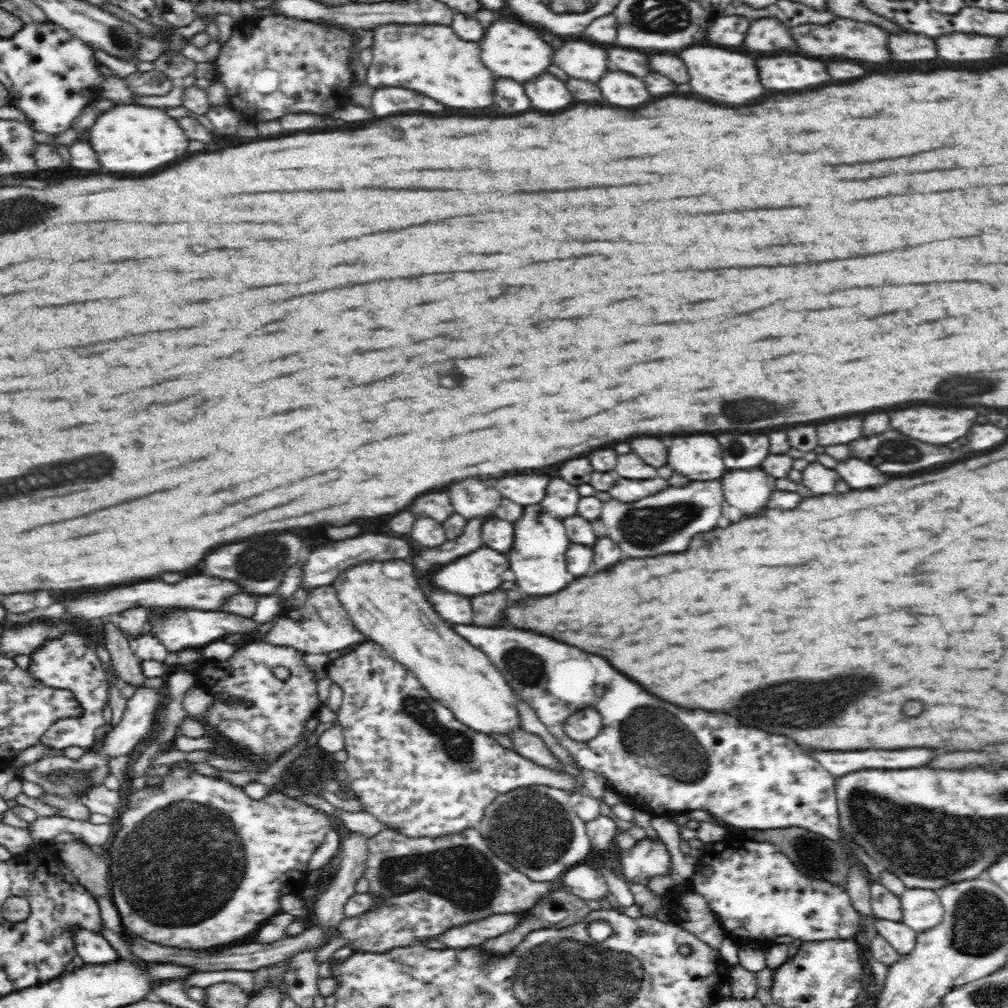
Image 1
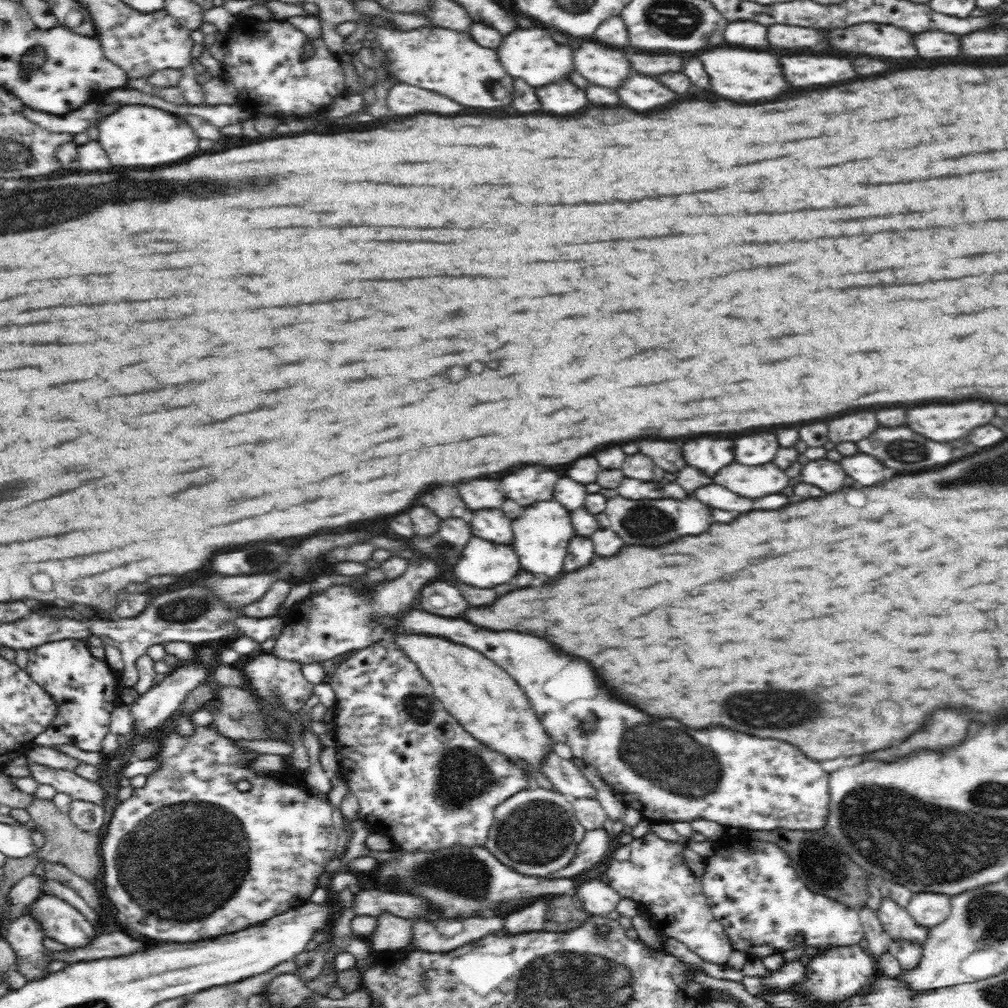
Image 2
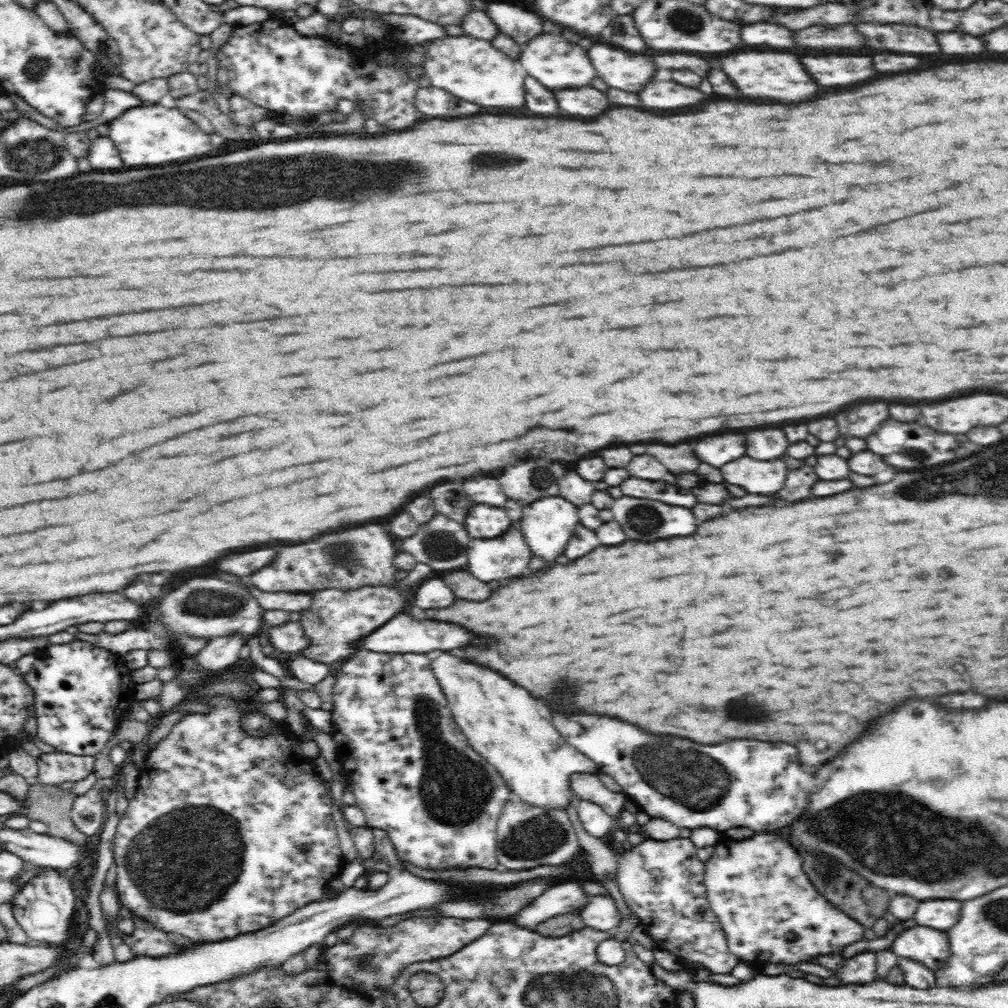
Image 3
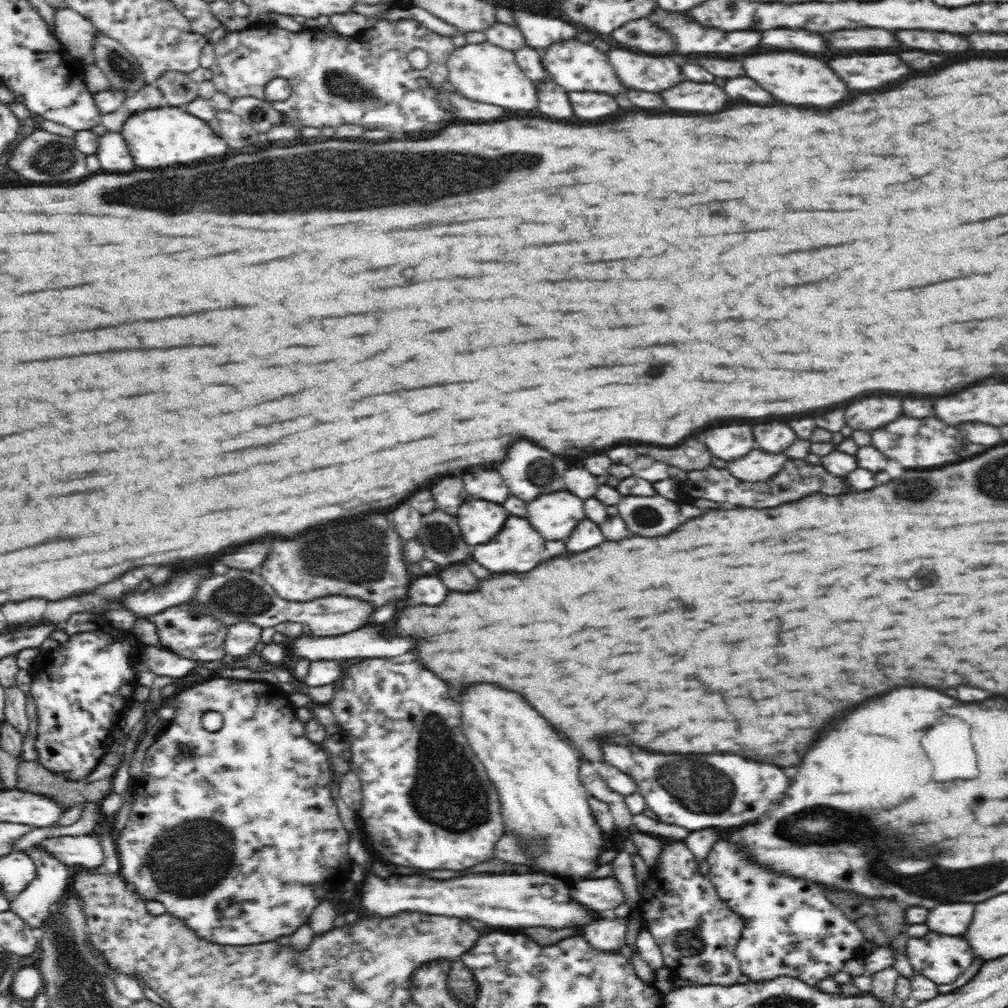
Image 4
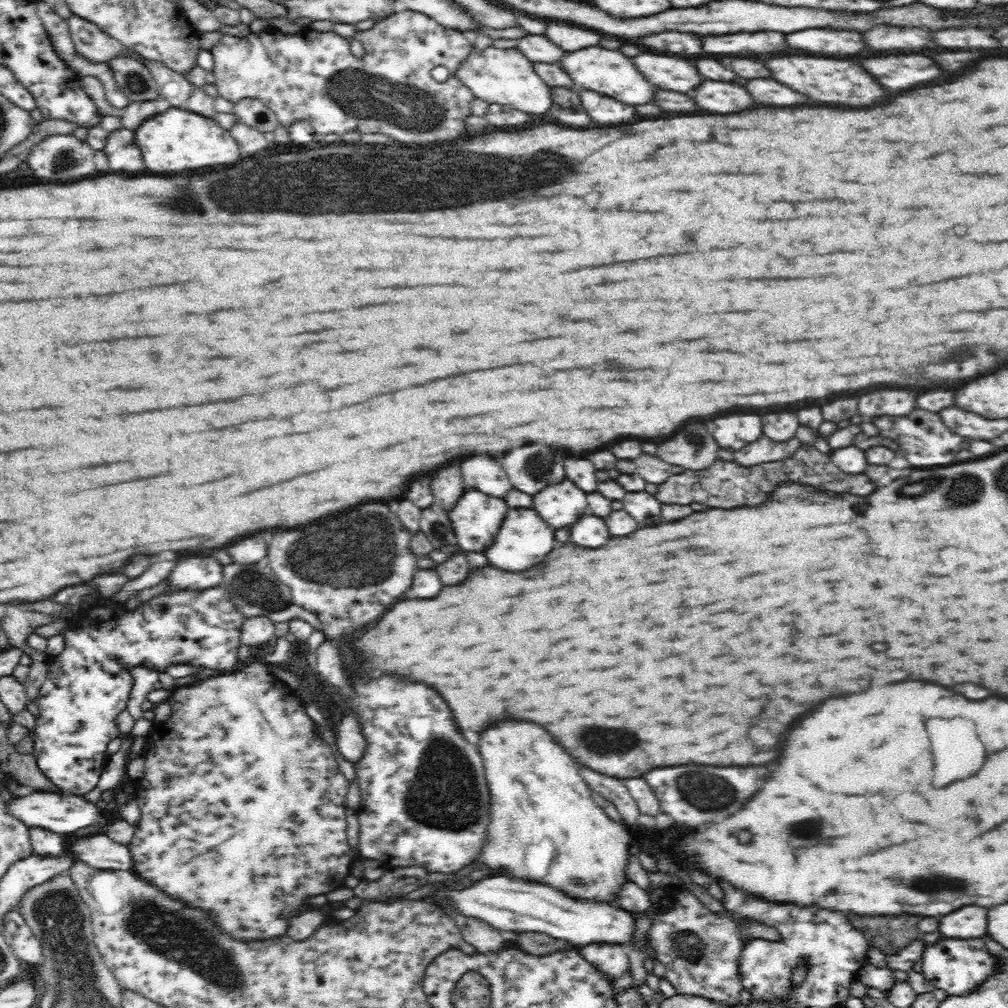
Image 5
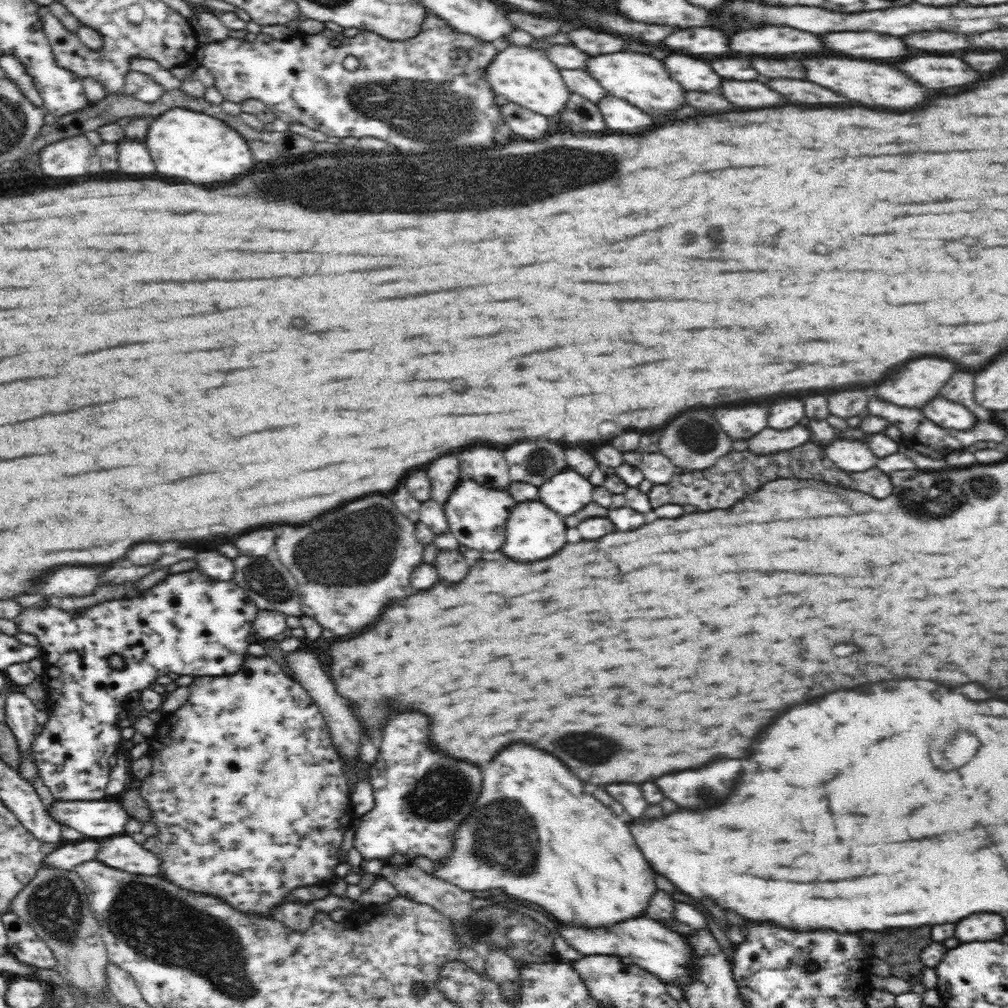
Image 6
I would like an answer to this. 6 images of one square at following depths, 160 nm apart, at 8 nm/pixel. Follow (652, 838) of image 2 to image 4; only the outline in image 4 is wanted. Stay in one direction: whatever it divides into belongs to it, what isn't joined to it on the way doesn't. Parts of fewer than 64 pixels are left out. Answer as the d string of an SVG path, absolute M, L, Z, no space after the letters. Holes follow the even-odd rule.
M680 842L664 844L654 866L648 866L648 878L640 882L636 910L643 914L644 930L651 931L663 954L663 964L674 977L691 980L696 985L732 985L741 975L740 961L735 957L735 946L740 938L741 920L720 900L712 881L698 869L696 855Z

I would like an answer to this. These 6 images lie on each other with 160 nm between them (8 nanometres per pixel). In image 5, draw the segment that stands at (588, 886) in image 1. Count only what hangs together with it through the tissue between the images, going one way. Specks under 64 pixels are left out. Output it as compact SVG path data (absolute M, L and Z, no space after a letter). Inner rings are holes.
M591 942L578 948L588 961L608 973L612 980L617 980L624 972L630 970L628 949L622 943Z

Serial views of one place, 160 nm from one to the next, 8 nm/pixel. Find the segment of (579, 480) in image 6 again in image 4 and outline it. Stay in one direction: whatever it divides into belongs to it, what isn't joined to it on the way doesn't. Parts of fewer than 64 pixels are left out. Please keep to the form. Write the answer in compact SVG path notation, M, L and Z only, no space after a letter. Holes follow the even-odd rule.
M568 492L544 494L527 504L525 519L546 542L568 540L578 522L586 518L582 500Z

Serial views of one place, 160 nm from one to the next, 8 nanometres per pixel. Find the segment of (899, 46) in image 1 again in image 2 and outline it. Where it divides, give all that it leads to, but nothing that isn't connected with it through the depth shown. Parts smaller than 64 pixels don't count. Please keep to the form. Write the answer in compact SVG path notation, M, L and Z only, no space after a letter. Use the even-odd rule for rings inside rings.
M924 32L912 38L916 54L920 58L950 58L958 54L956 36L942 32Z

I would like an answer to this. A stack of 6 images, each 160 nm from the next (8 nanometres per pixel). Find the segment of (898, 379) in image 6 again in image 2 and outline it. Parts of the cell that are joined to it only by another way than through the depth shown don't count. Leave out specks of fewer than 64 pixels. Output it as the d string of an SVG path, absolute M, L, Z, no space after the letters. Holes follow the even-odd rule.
M860 412L860 414L850 414L844 418L836 418L828 422L828 440L834 444L840 442L858 442L872 434L876 430L876 418L874 412Z

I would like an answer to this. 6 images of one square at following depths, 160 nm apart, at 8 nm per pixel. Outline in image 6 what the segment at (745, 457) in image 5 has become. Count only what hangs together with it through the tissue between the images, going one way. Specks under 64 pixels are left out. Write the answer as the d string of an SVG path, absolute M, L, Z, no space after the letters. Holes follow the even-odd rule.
M800 424L788 430L772 430L766 427L748 440L747 450L758 456L770 456L770 454L787 451L808 442L808 429Z

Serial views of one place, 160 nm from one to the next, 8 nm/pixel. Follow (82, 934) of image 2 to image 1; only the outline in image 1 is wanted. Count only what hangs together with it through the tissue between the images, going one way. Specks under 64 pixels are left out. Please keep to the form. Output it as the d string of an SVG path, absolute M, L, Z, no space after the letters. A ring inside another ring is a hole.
M80 930L75 935L76 952L84 964L112 964L120 957L118 952L100 934L89 930Z

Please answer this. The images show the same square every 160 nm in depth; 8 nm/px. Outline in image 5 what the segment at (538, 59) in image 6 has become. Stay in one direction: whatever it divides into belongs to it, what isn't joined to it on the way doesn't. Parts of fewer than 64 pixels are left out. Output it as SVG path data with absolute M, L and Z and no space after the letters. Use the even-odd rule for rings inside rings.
M490 45L480 52L473 51L457 67L455 76L476 98L490 105L508 105L528 114L544 114L552 102L550 88L534 73L532 62L520 55L516 49L500 49Z

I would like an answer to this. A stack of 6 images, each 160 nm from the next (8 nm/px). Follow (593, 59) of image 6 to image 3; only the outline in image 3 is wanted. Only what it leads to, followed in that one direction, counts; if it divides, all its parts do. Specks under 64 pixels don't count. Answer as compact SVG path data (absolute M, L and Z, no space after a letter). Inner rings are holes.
M544 32L529 38L520 47L520 56L518 56L518 64L524 68L524 72L532 78L536 78L542 86L546 88L576 88L576 86L586 86L590 82L590 78L596 76L594 68L590 66L586 52L576 46L576 44L568 44L566 40L562 40L560 36L554 34L544 34Z

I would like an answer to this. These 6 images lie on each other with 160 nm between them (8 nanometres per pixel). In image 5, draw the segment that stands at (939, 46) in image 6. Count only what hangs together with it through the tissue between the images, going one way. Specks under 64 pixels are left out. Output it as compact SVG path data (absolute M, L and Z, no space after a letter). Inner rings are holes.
M876 26L862 34L862 42L870 50L920 50L932 48L928 30Z

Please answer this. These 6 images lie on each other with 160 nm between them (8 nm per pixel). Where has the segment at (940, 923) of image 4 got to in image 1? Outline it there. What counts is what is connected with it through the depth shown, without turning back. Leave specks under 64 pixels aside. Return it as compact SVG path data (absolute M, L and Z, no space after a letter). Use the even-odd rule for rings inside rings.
M905 888L898 895L901 921L915 933L923 933L942 922L945 910L936 890Z

